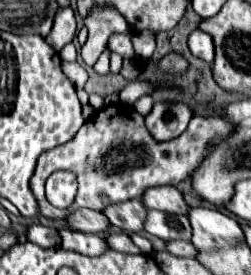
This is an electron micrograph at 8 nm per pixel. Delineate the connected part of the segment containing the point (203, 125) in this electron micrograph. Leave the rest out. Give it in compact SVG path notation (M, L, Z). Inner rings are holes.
M123 102L117 106L111 104L107 110L99 110L95 116L91 116L75 134L73 142L57 146L39 156L37 168L31 176L31 190L39 202L41 214L47 218L63 220L77 208L91 208L99 212L113 202L141 198L149 186L177 186L189 178L197 166L201 166L201 162L207 158L205 154L209 146L219 144L223 138L229 138L233 130L235 126L227 118L195 116L191 118L181 138L175 138L173 142L153 142L153 136L145 128L143 116L133 106ZM57 170L73 172L79 184L75 202L65 210L51 206L45 198L45 180Z

